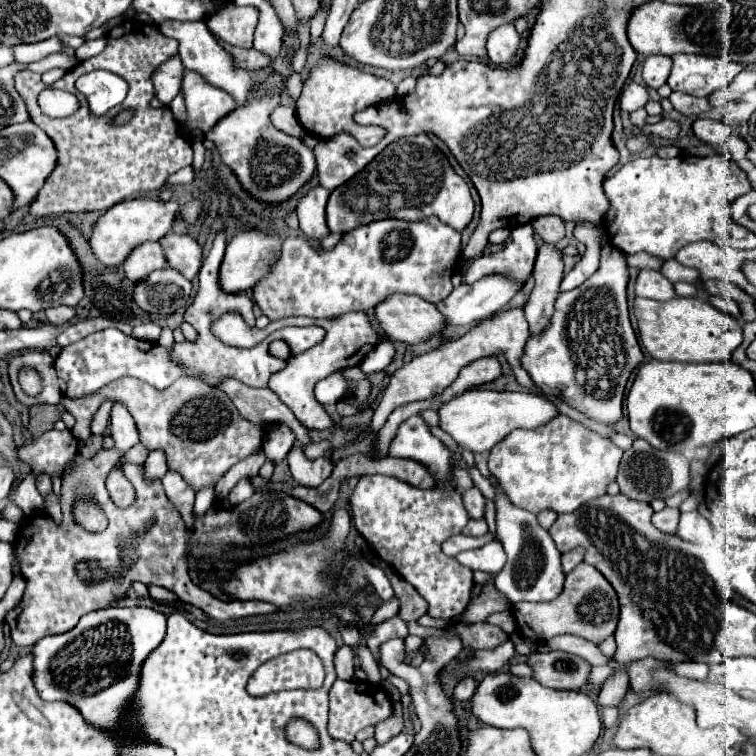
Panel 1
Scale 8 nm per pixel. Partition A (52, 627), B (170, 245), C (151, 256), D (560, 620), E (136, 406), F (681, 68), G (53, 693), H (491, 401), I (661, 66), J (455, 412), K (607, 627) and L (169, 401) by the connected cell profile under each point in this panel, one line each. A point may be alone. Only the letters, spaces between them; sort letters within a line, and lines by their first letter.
A
B
C
D K
E L
F
G
H J
I

